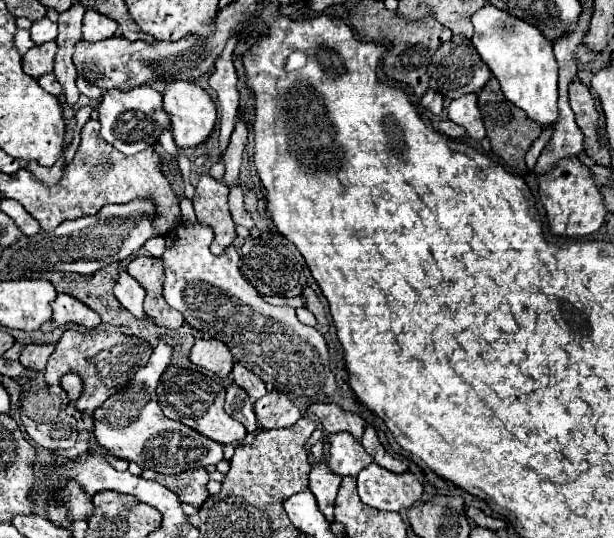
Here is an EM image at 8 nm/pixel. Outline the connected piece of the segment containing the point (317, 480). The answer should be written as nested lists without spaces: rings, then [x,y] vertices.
[[[325,440],[325,446],[323,446],[323,458],[319,464],[313,464],[313,470],[311,470],[311,476],[309,476],[309,490],[315,494],[317,502],[319,502],[319,510],[325,514],[325,518],[329,522],[333,522],[333,502],[335,502],[335,496],[337,496],[337,490],[341,486],[341,476],[331,472],[331,468],[327,466],[327,460],[329,460],[329,448],[331,444]]]

